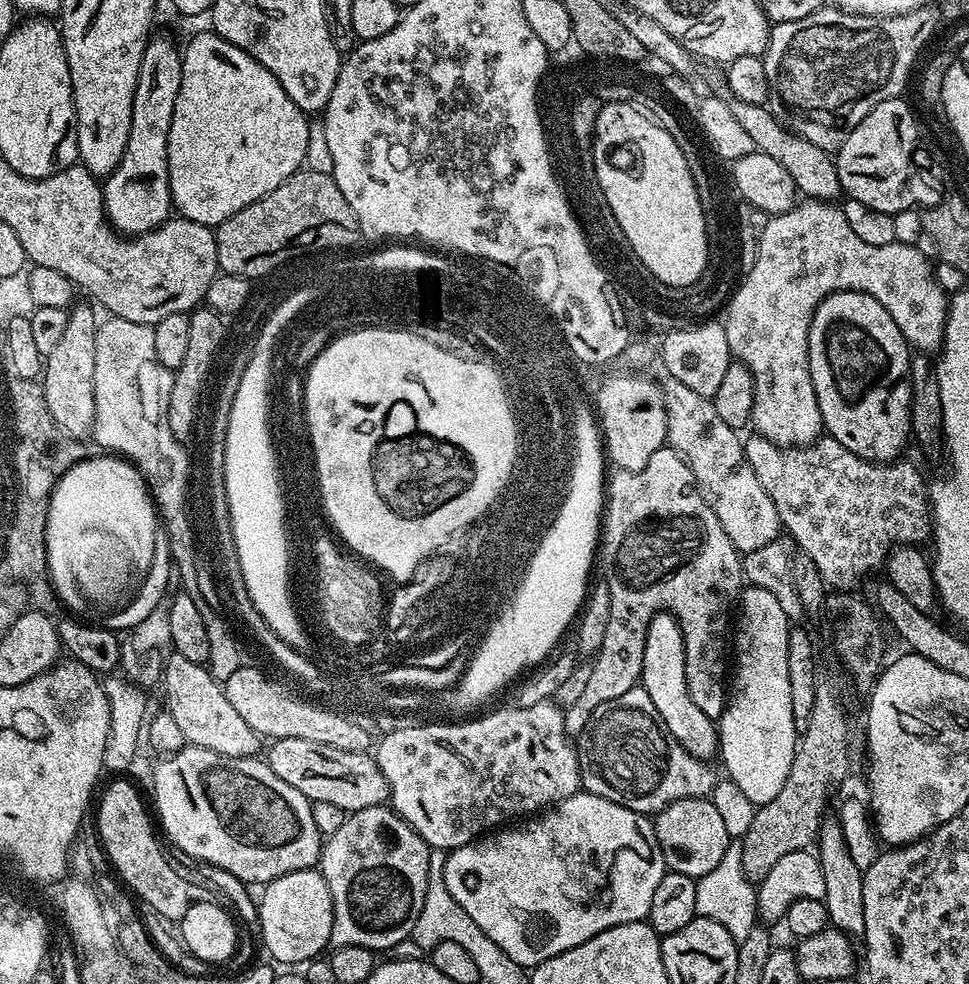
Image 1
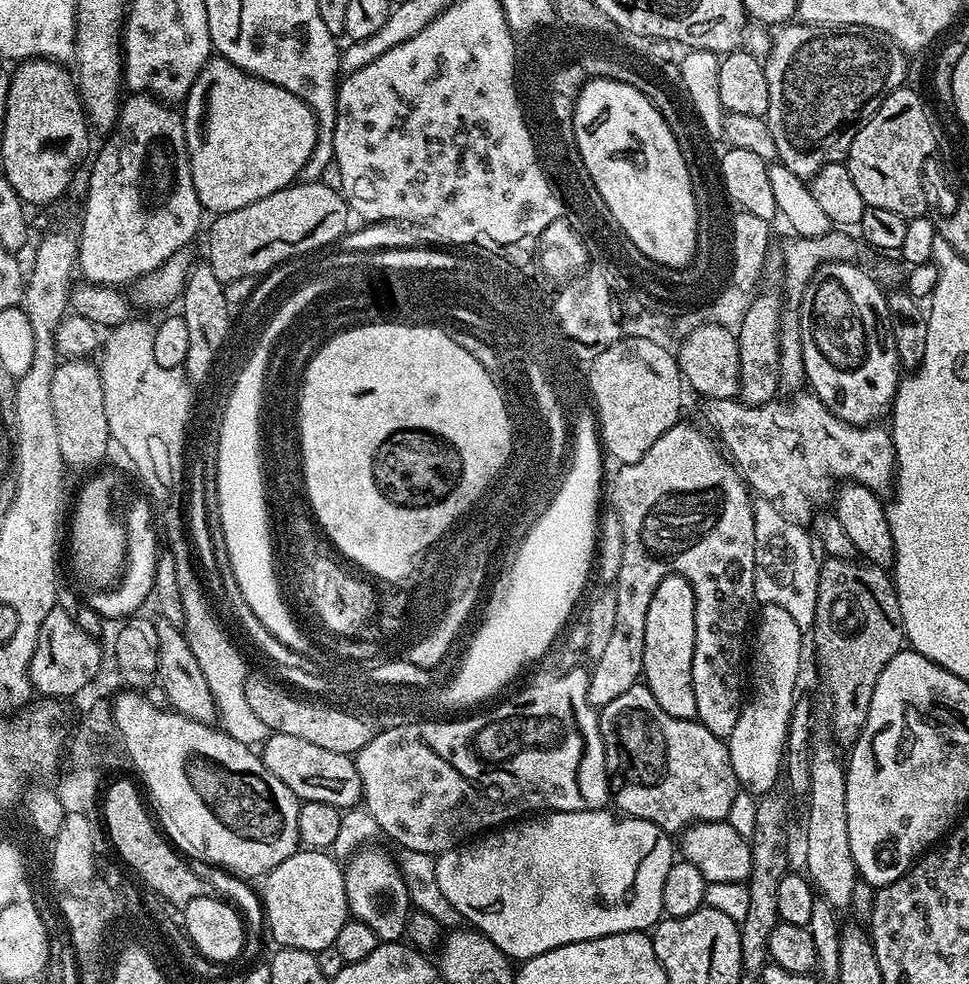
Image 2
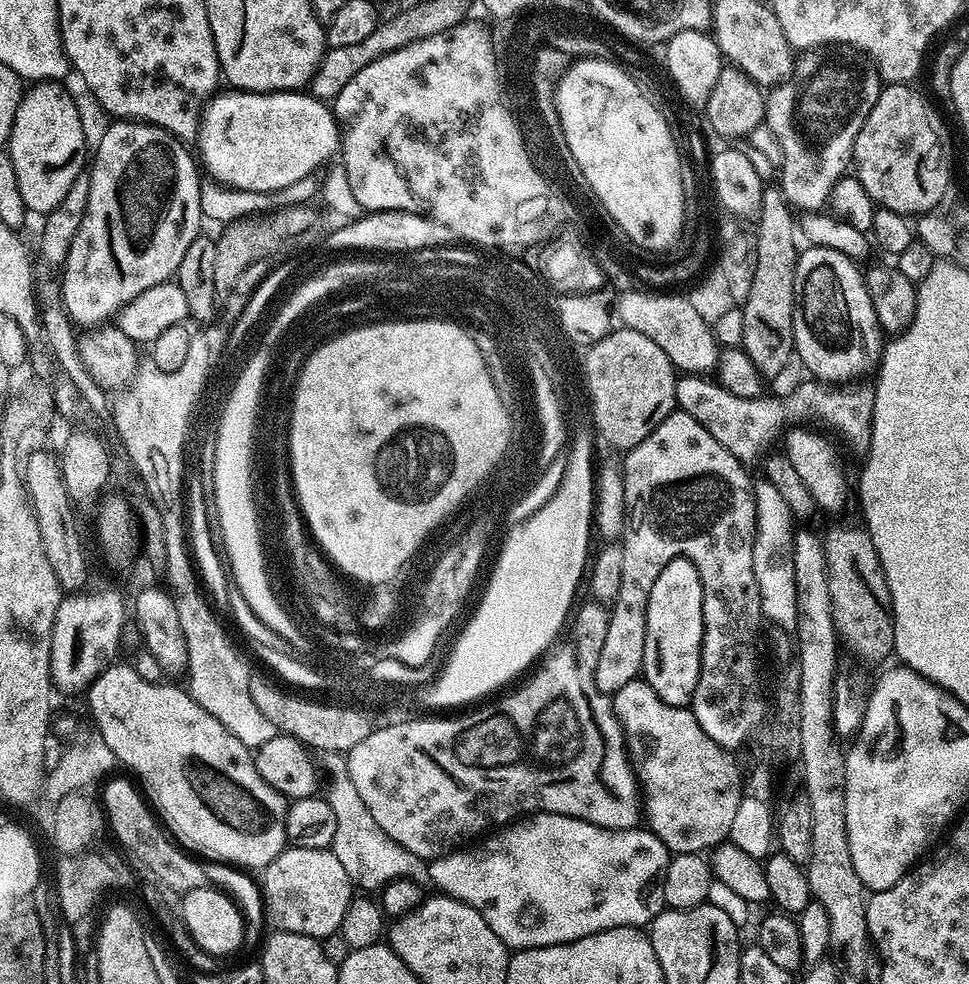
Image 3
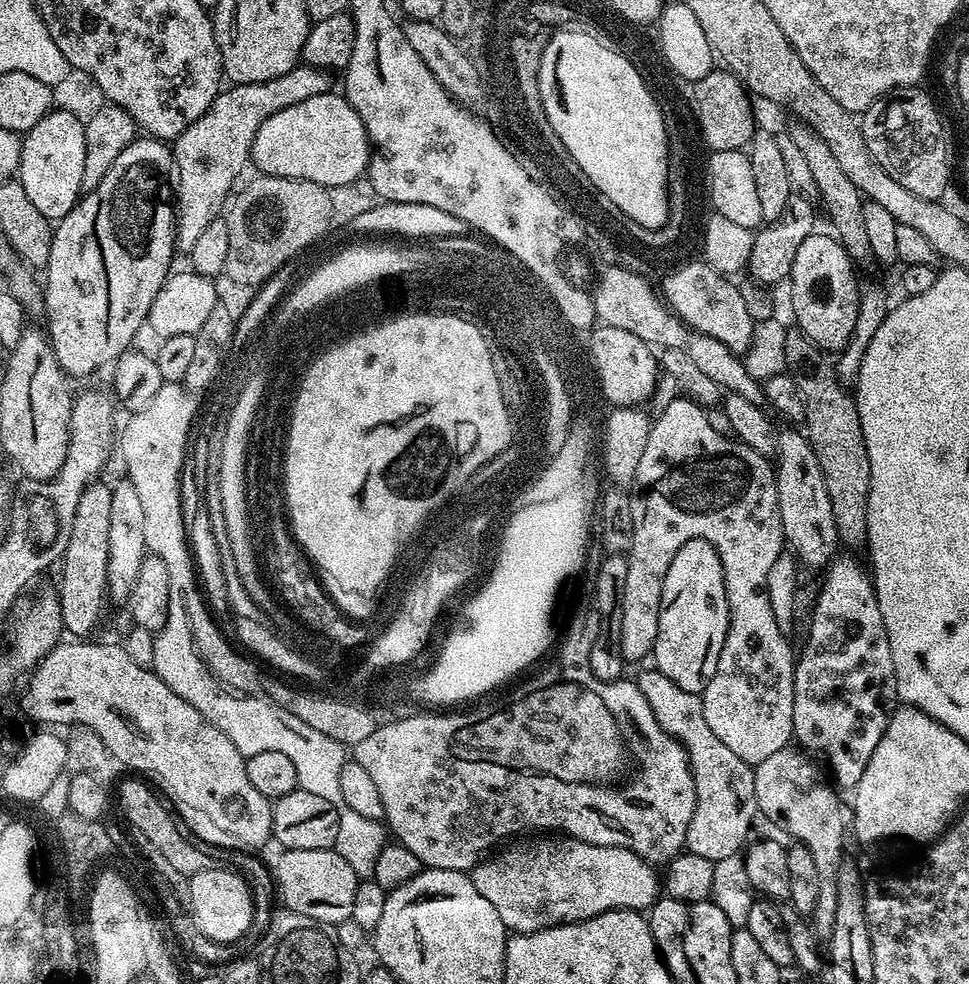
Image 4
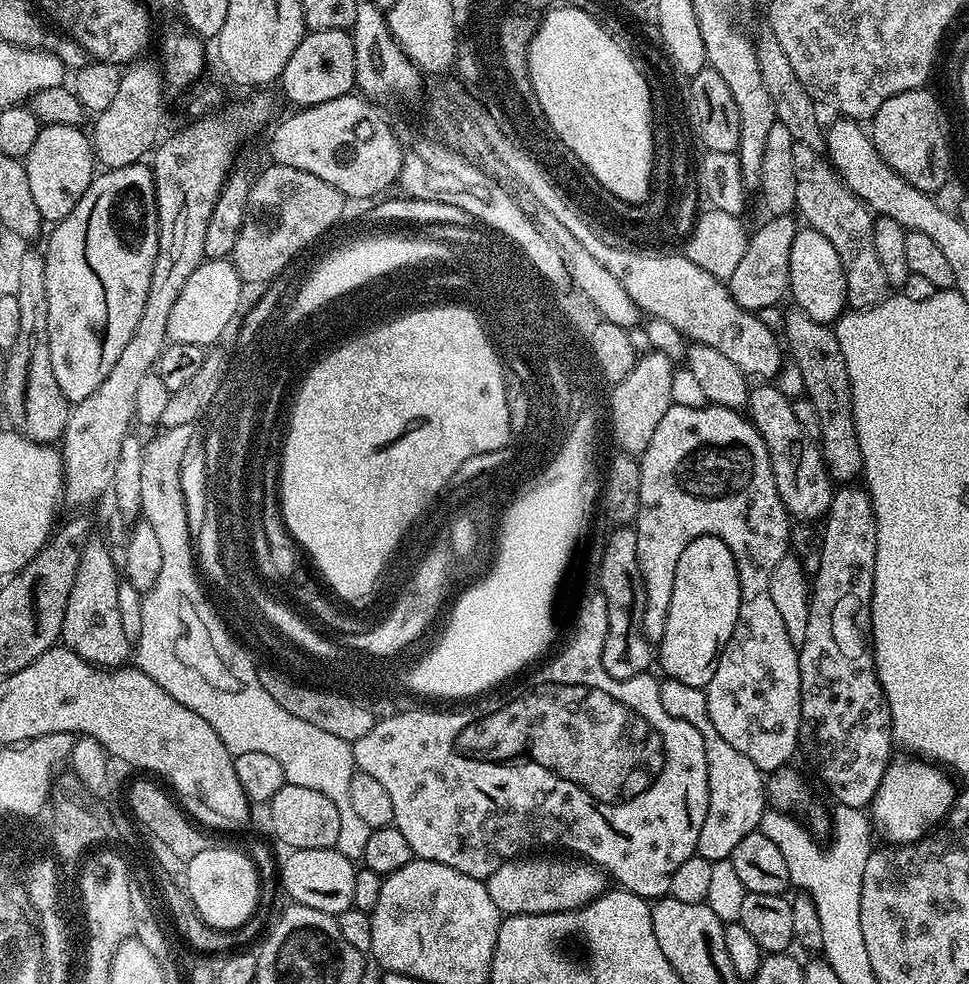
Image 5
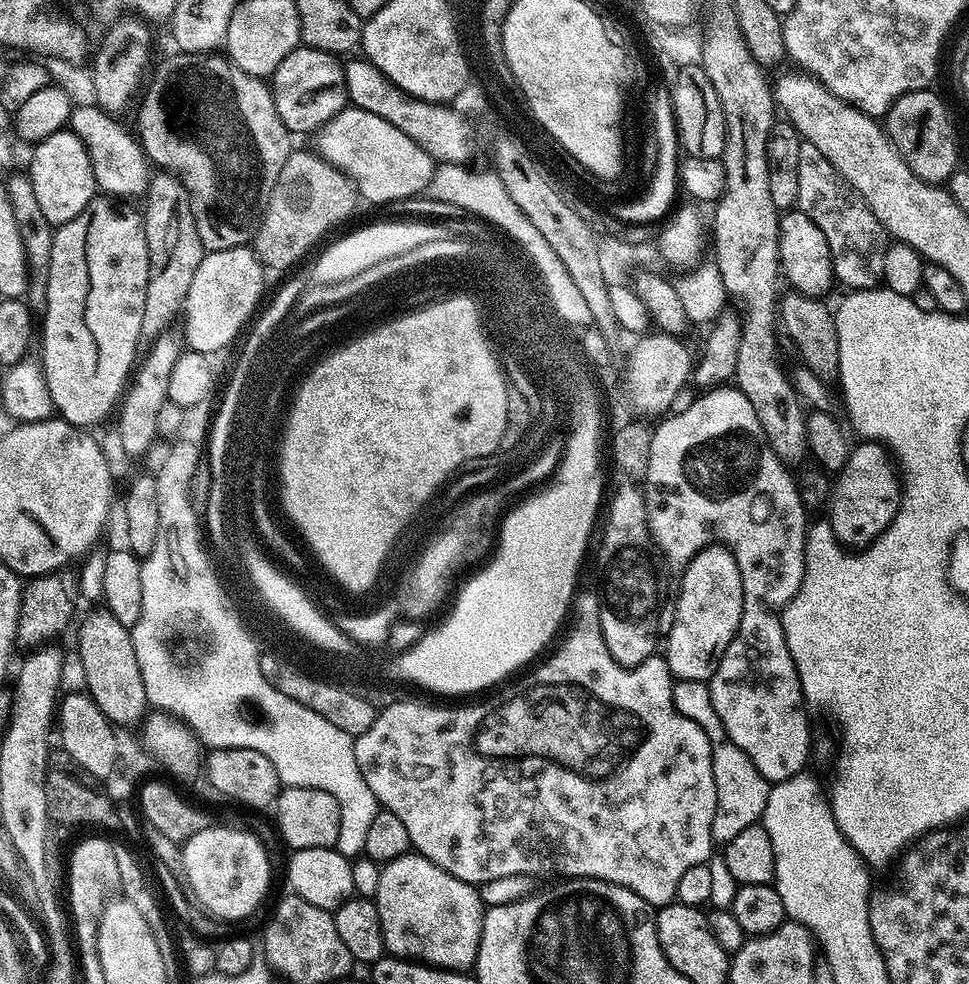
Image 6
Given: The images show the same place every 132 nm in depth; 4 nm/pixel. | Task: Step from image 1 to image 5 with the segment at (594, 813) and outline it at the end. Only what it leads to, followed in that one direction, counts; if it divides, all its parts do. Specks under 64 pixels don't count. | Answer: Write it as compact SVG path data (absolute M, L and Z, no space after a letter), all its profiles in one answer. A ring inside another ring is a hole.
M528 854L523 858L508 860L486 881L491 901L504 916L529 916L569 912L584 908L606 891L606 876L595 864L583 858L555 860L552 854Z

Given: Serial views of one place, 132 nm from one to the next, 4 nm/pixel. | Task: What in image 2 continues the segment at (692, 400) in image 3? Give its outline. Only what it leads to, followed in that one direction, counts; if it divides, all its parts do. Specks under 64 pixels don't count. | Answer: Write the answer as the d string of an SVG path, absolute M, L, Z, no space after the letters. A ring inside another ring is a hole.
M811 392L796 396L790 402L775 400L762 406L743 404L738 398L708 400L705 405L704 416L709 426L720 435L719 443L723 451L730 457L736 471L744 477L745 484L759 499L770 501L796 524L807 525L812 516L812 504L828 504L833 499L838 482L852 481L871 488L877 494L883 493L883 488L893 483L896 451L891 431L884 426L857 426L846 422L835 416Z

